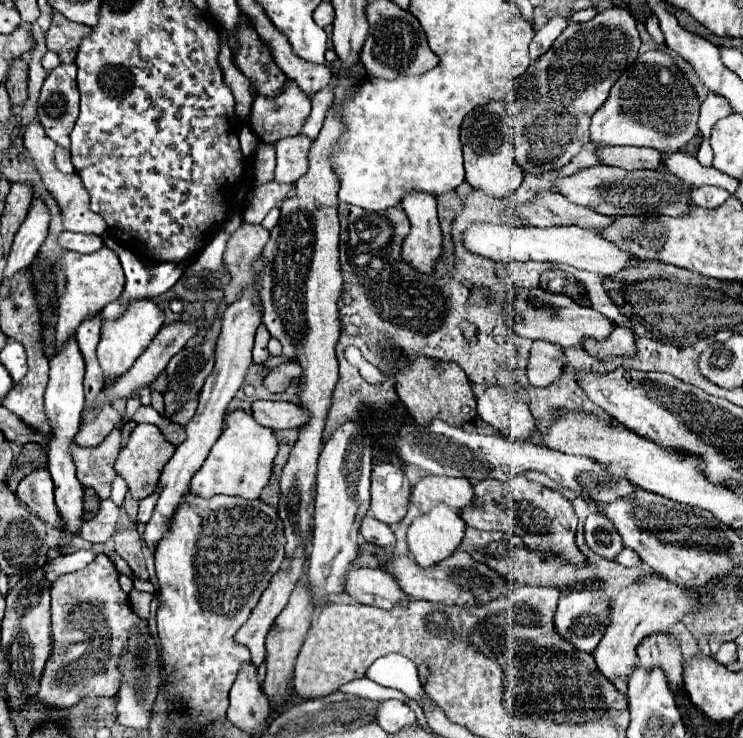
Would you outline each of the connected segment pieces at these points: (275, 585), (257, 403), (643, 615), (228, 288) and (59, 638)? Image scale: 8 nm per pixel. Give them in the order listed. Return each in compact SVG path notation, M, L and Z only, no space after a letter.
M304 552L296 554L288 574L284 574L280 570L272 578L272 582L264 590L260 602L252 610L248 622L236 632L234 642L242 644L250 650L251 661L256 667L265 660L266 634L268 634L272 622L276 620L276 616L280 614L280 610L284 610L284 606L288 604L288 594L292 592L292 582L296 582L296 578L300 578L300 574L304 570L304 558L306 558Z
M254 400L252 416L260 426L266 428L300 428L304 424L304 410L292 402L274 400Z
M650 574L648 578L642 576L640 580L636 580L634 584L626 586L614 600L612 600L612 616L610 616L610 626L606 630L606 634L602 636L600 644L596 646L596 650L592 652L598 668L602 674L606 674L606 678L614 680L616 676L624 676L628 678L634 664L636 664L636 646L638 642L652 634L652 632L664 632L670 626L674 626L676 622L682 620L684 614L694 612L694 610L708 610L712 606L714 594L724 588L724 580L720 578L712 578L708 584L704 584L702 588L682 588L672 584L670 580L666 580L664 576L658 574Z
M246 222L230 236L224 252L224 264L232 278L222 287L228 304L236 302L236 298L240 296L240 286L244 286L244 282L248 282L248 274L252 274L252 258L260 254L260 250L268 242L268 236L270 232L260 224L248 226Z
M96 554L96 558L78 572L62 574L52 584L52 656L46 660L44 672L40 676L40 688L36 692L38 702L52 706L56 710L70 710L78 704L78 700L88 696L116 696L120 682L122 682L122 670L120 670L120 654L124 652L124 646L128 646L128 634L134 626L146 626L144 620L140 620L132 608L128 594L122 592L118 584L118 570L114 568L112 560L106 554Z

